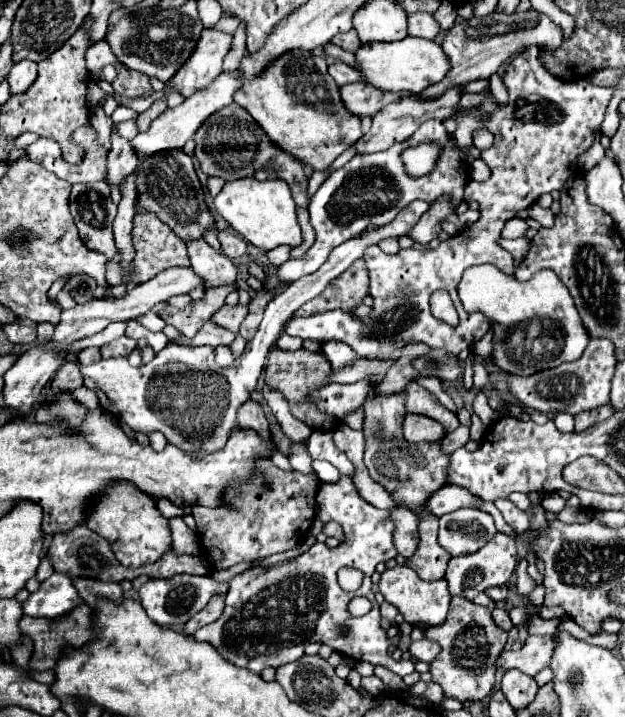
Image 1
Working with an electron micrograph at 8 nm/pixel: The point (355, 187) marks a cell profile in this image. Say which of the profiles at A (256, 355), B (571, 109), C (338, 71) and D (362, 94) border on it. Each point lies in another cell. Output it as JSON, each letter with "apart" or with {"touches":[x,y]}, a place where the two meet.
{"A":{"touches":[327,257]},"B":{"touches":[464,189]},"C":"apart","D":"apart"}

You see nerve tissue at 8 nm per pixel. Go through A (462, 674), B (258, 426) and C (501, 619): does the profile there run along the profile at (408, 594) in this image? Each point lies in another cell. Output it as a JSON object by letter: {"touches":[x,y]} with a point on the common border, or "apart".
{"A":{"touches":[445,618]},"B":"apart","C":"apart"}

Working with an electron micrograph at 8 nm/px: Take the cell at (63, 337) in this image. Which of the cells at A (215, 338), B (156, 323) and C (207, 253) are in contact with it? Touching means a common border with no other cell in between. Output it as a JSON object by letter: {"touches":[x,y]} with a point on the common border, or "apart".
{"A":"apart","B":{"touches":[142,314]},"C":{"touches":[199,274]}}

